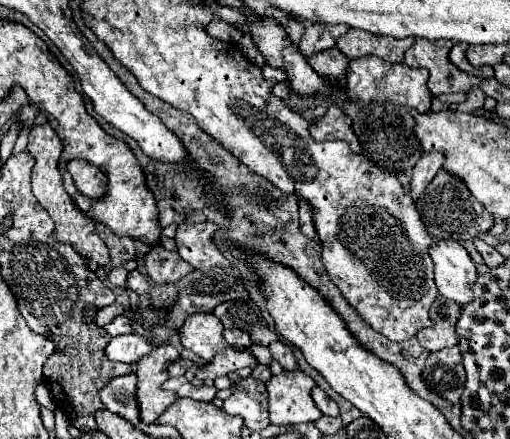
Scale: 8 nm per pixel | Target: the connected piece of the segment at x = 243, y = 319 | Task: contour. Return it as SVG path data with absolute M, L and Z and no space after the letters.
M252 299L220 303L212 313L222 321L224 327L238 327L242 331L248 331L252 341L258 341L262 345L270 345L278 339L278 335L268 329L268 323Z

